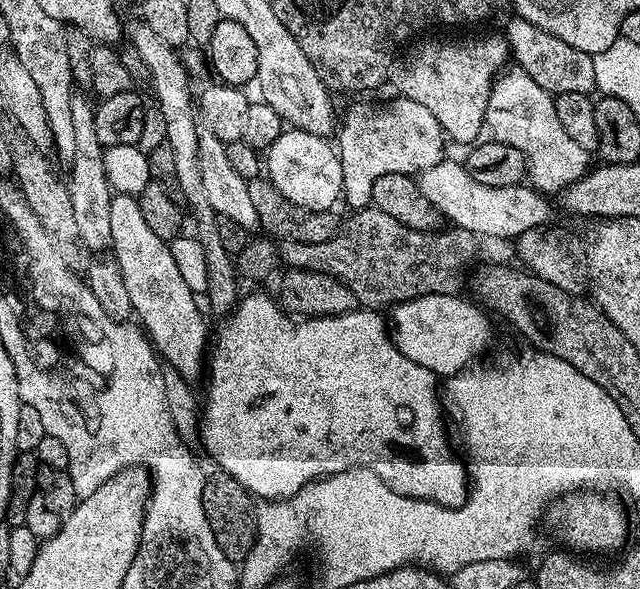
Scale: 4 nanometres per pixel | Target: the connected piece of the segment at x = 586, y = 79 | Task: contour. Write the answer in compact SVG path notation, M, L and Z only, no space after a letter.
M516 16L510 18L505 30L503 29L503 37L509 43L512 61L523 72L527 72L527 76L531 76L531 80L535 80L539 88L554 96L567 92L592 95L597 90L593 55L579 52L579 48L573 48L566 41L559 40L559 36L551 36L551 32L527 20Z

